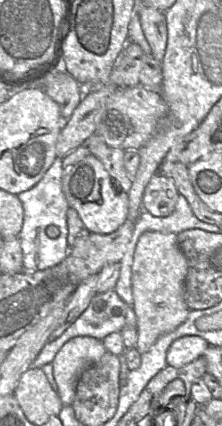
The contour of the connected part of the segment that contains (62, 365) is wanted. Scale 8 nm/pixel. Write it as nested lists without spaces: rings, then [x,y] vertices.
[[[89,336],[72,338],[59,350],[52,366],[57,394],[63,405],[71,406],[81,373],[106,352],[102,341]]]

